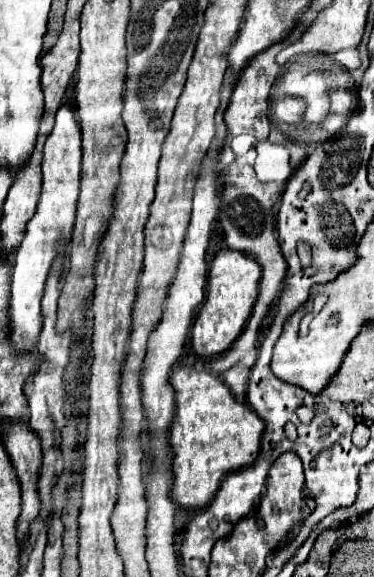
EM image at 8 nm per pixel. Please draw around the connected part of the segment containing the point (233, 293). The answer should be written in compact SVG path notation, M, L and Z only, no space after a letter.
M220 250L214 260L210 262L208 270L208 288L206 288L206 300L194 320L192 326L192 346L196 354L200 356L212 356L226 352L232 342L240 336L254 304L258 298L258 284L260 284L262 268L260 264L238 252L238 250Z

